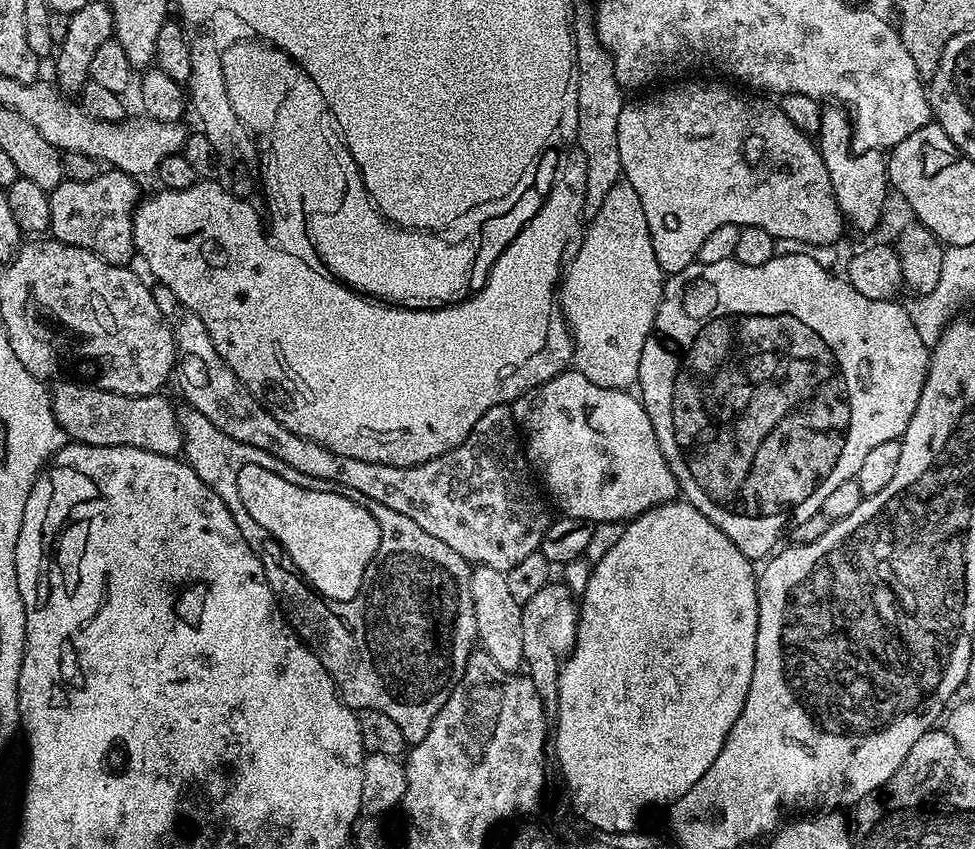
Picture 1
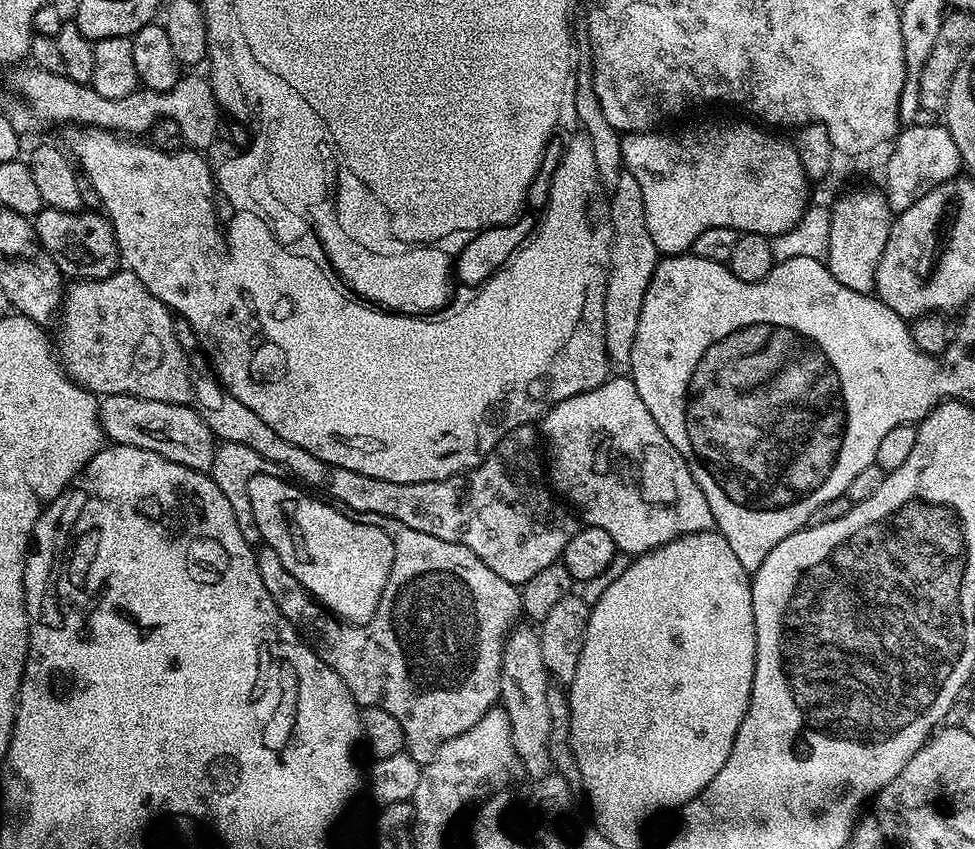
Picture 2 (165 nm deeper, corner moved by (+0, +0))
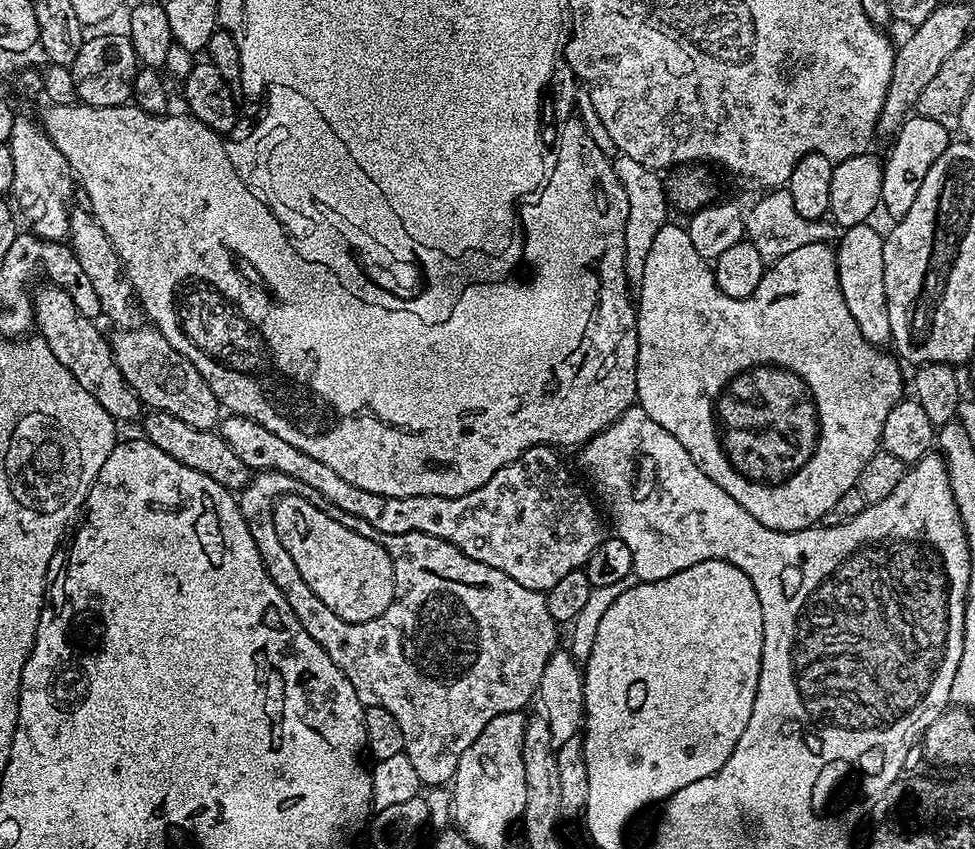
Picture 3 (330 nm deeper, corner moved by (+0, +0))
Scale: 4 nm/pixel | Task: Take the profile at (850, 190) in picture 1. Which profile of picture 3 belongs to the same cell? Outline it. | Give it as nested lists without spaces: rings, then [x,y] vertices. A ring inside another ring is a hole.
[[[871,223],[854,225],[853,228],[843,229],[839,233],[838,243],[835,245],[836,269],[838,282],[842,290],[842,298],[854,322],[862,330],[866,342],[877,346],[884,346],[892,339],[890,330],[890,314],[886,306],[886,282],[882,278],[882,246],[884,236],[871,228]]]

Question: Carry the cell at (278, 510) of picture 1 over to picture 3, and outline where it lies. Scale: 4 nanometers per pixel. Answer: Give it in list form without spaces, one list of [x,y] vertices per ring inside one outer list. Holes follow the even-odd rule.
[[[295,494],[282,496],[272,507],[274,530],[278,530],[278,538],[282,538],[282,546],[286,546],[286,554],[294,558],[294,566],[298,566],[298,574],[302,574],[302,582],[306,582],[306,586],[310,586],[310,590],[314,590],[314,594],[318,594],[318,598],[326,602],[328,611],[333,612],[338,620],[361,624],[378,618],[384,613],[386,606],[390,606],[396,589],[390,554],[382,547],[379,539],[350,530],[350,526],[346,526],[343,519],[337,518],[331,511],[323,512],[318,505],[311,504],[307,500],[309,499],[307,495],[304,496],[295,496]]]

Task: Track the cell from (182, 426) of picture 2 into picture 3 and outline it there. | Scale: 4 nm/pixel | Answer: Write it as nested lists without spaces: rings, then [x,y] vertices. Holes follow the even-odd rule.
[[[155,410],[147,413],[149,416],[143,417],[144,432],[143,439],[149,440],[158,450],[166,450],[170,458],[182,462],[182,466],[190,466],[190,470],[198,470],[198,474],[206,474],[206,478],[214,478],[218,486],[228,489],[229,492],[239,493],[248,485],[250,479],[250,469],[230,446],[221,438],[219,431],[198,430],[198,426],[190,426],[182,422],[182,418],[174,418],[174,414],[166,414]]]

